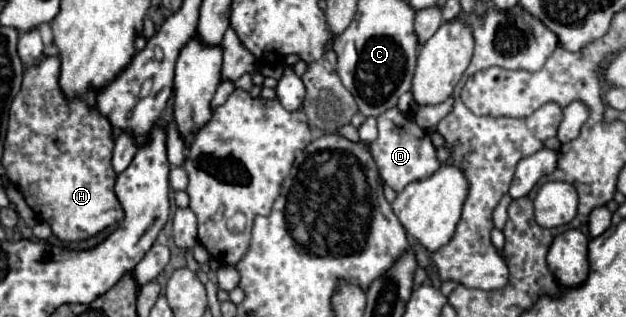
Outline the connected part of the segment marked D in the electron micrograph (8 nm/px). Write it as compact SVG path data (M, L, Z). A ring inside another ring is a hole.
M390 108L378 118L378 138L370 144L370 152L374 156L382 180L396 192L402 192L410 182L432 176L440 168L430 136L398 108Z

